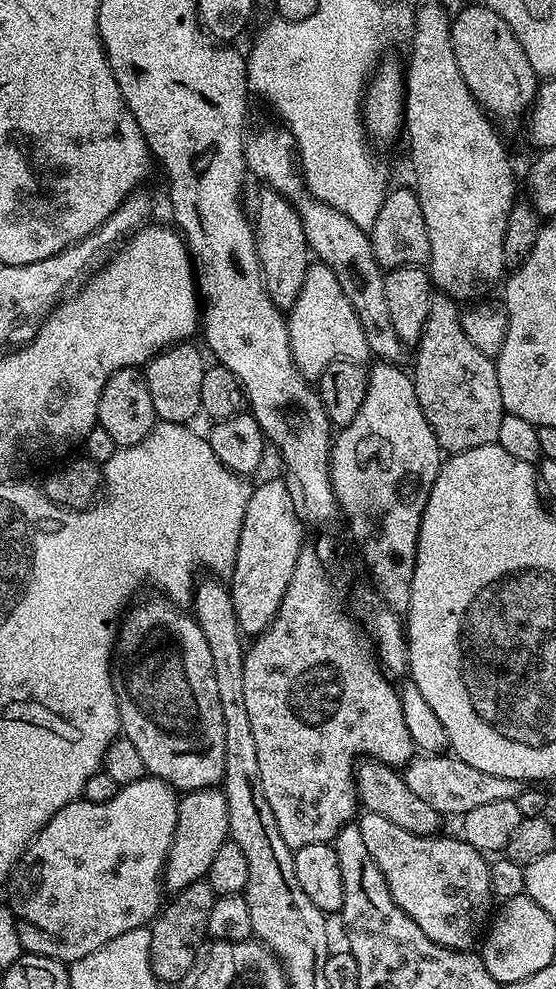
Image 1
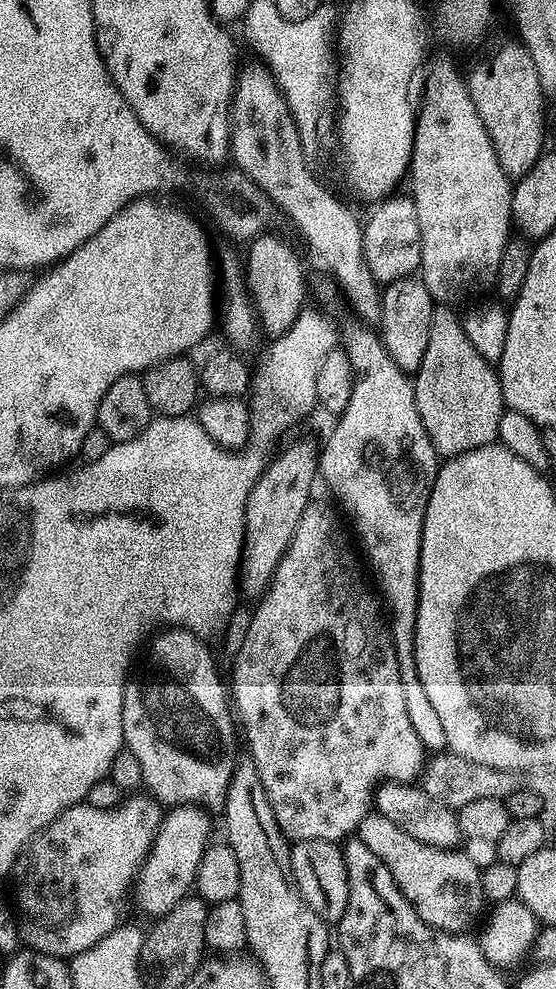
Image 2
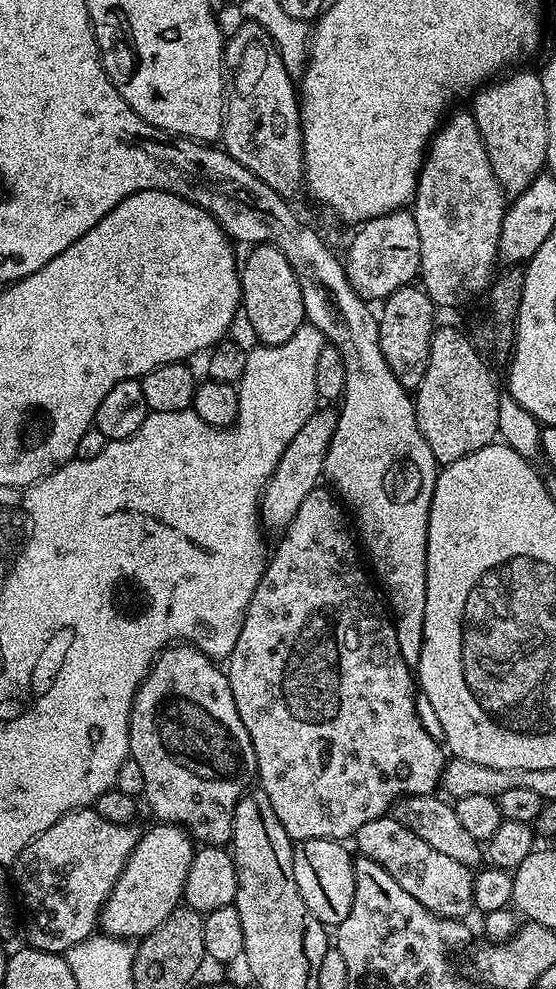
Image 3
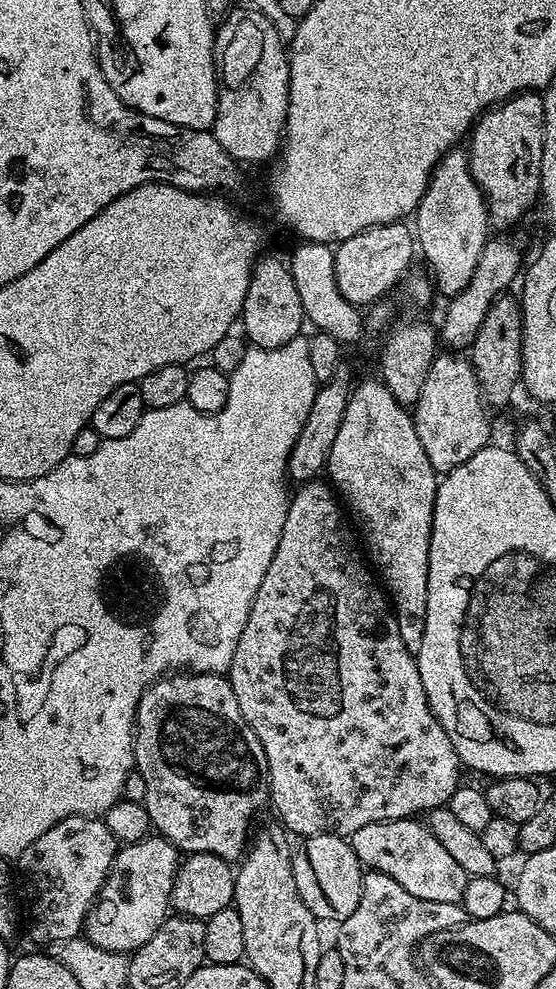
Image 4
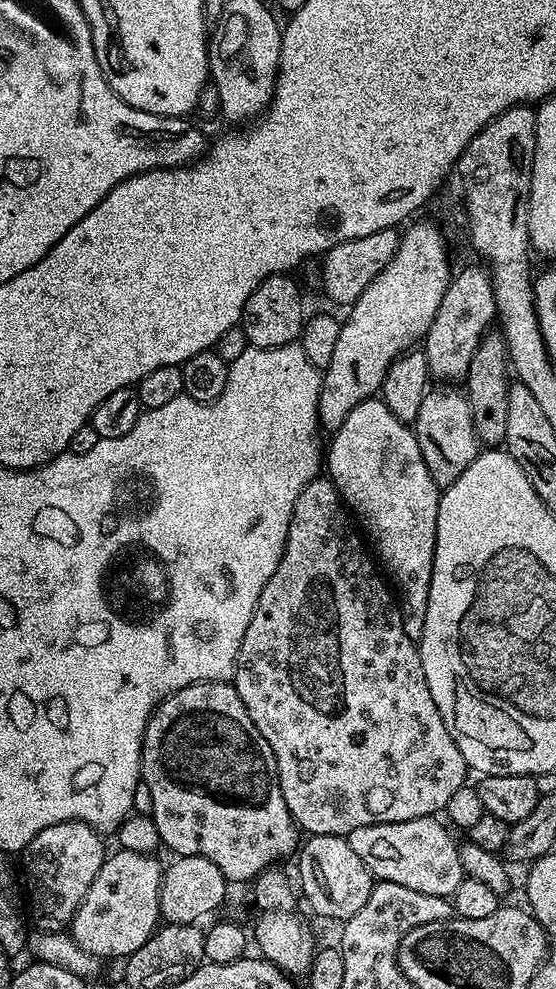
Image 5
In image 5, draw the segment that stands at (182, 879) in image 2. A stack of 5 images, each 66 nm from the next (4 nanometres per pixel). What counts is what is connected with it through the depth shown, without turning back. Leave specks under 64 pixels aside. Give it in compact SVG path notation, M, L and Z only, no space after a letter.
M120 848L116 853L105 855L102 866L78 910L72 916L70 935L86 954L120 956L134 954L151 938L161 923L160 878L162 864L152 854L134 854Z

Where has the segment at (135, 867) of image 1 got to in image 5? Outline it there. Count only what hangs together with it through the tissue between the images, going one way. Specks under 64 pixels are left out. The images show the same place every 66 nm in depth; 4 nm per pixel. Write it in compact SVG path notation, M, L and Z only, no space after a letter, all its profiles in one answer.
M63 820L54 826L46 826L46 830L42 830L24 847L18 860L18 868L22 873L22 888L26 893L26 908L30 913L31 923L36 923L41 933L63 932L71 925L72 916L78 910L82 898L86 898L104 861L106 849L100 840L103 840L101 833L88 824L77 820Z

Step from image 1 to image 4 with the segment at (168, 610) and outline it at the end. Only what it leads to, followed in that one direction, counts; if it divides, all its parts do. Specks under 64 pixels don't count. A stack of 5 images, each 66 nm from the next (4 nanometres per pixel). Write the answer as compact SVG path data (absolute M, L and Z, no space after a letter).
M184 670L157 680L140 699L134 747L134 768L146 782L143 806L152 819L152 828L181 853L205 852L229 862L239 861L250 843L248 827L252 819L269 807L270 789L262 742L258 742L258 734L242 718L227 675Z

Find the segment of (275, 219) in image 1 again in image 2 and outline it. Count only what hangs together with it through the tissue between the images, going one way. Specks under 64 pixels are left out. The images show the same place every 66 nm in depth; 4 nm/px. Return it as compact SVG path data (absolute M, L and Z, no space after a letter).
M265 234L256 237L247 245L246 287L256 308L257 321L265 333L278 338L294 326L298 314L304 311L304 264L288 240Z

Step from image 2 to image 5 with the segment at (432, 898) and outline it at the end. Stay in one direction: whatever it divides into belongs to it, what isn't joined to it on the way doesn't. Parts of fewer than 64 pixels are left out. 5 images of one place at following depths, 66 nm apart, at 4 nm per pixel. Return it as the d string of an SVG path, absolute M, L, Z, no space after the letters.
M423 816L406 822L394 822L393 824L371 824L370 826L358 826L346 837L350 850L362 858L362 862L372 871L377 881L385 880L394 882L398 886L406 886L410 890L418 890L422 894L434 894L451 898L454 890L458 890L458 882L464 880L464 867L460 861L460 844L451 836L447 823L441 822L436 816Z

